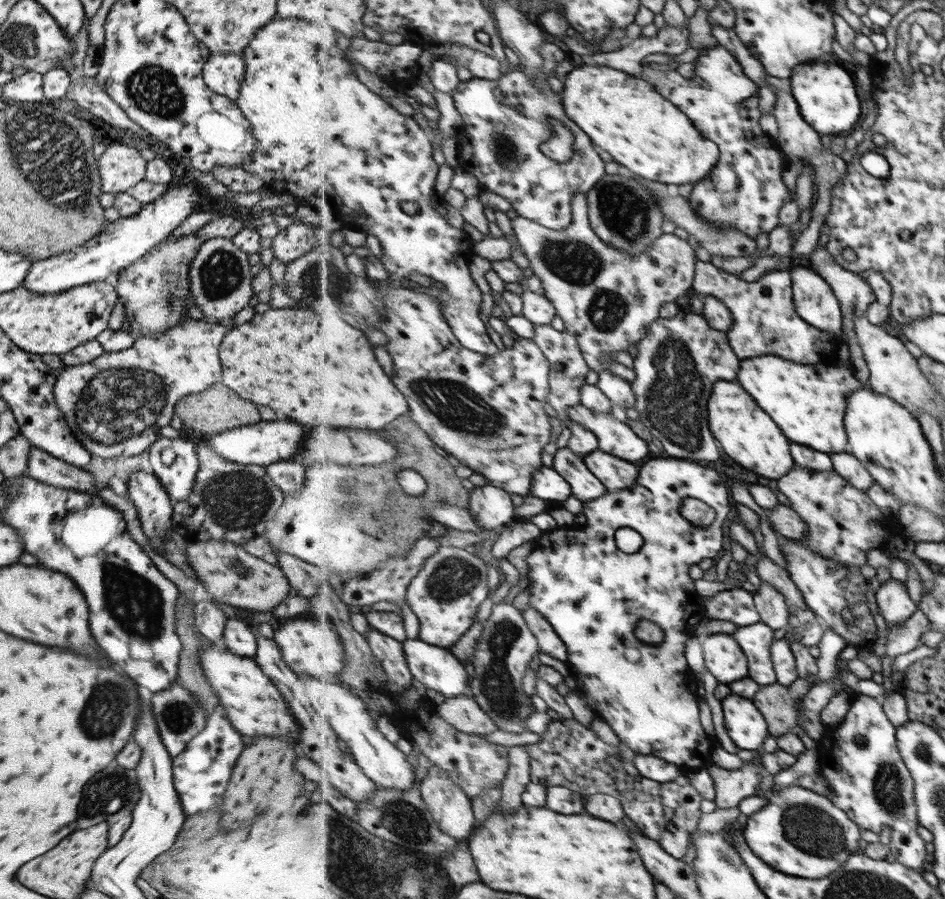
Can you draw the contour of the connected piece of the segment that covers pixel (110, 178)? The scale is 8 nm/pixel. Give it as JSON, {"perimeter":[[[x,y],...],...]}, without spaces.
{"perimeter":[[[122,143],[109,144],[96,163],[100,192],[125,193],[144,178],[146,161],[139,150]]]}

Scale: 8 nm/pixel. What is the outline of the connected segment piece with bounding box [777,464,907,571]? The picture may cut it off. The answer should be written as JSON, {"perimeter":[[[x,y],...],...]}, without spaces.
{"perimeter":[[[796,464],[789,475],[780,478],[777,489],[788,498],[790,507],[809,527],[807,539],[795,542],[800,542],[811,548],[815,554],[837,561],[853,571],[867,564],[868,550],[880,549],[889,552],[891,542],[899,534],[907,536],[898,518],[883,516],[866,491],[855,488],[846,477],[835,470],[813,471]]]}

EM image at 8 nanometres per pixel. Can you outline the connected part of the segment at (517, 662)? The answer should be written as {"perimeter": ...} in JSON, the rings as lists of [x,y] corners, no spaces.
{"perimeter":[[[503,599],[499,604],[493,605],[492,612],[485,624],[485,634],[479,641],[477,654],[474,656],[474,674],[473,674],[473,697],[479,703],[479,706],[495,721],[499,730],[505,732],[514,732],[521,734],[527,732],[527,718],[535,712],[531,695],[523,690],[523,678],[525,672],[531,666],[531,660],[535,654],[541,652],[538,637],[530,629],[523,613],[519,608],[509,604],[507,599]]]}

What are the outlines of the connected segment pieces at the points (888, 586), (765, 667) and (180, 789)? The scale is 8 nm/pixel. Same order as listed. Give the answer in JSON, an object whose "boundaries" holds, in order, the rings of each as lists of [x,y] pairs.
{"boundaries":[[[[889,579],[876,591],[876,602],[886,626],[905,626],[919,607],[915,606],[909,588],[899,580]]],[[[759,622],[753,625],[739,627],[733,636],[742,645],[743,652],[750,663],[750,677],[760,685],[772,685],[778,682],[774,669],[771,647],[775,641],[775,629]]],[[[218,702],[207,715],[201,732],[187,742],[183,751],[171,758],[172,785],[177,792],[184,816],[197,815],[220,804],[235,761],[243,748],[241,735],[231,726],[225,709]]]]}

